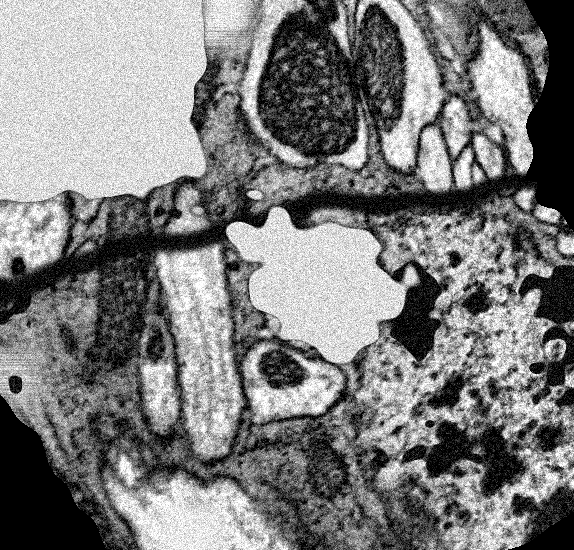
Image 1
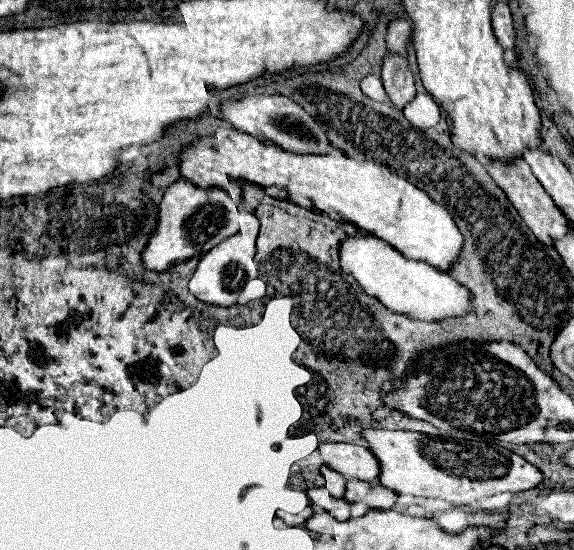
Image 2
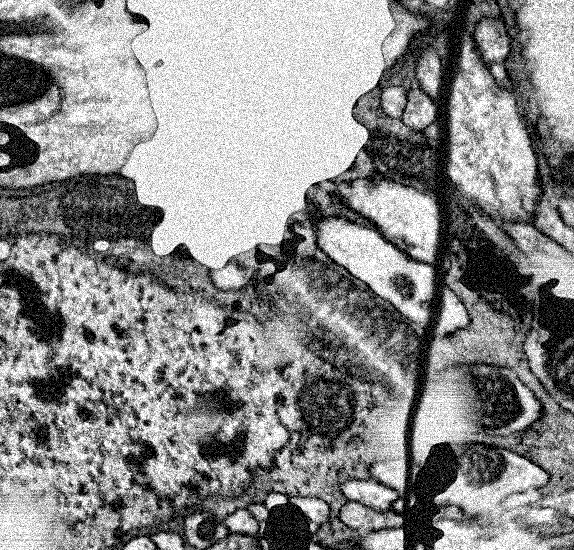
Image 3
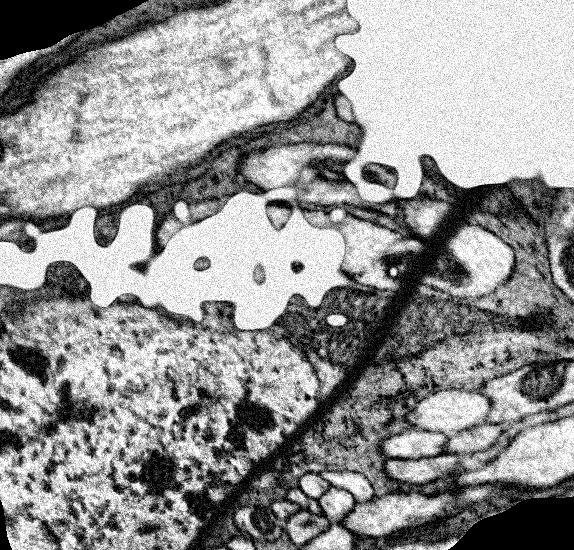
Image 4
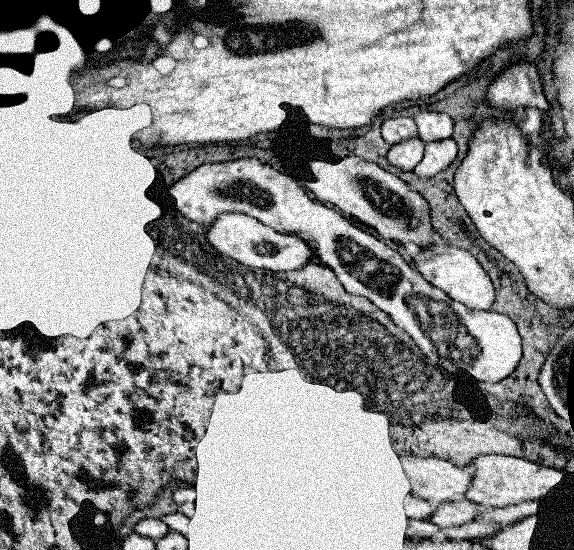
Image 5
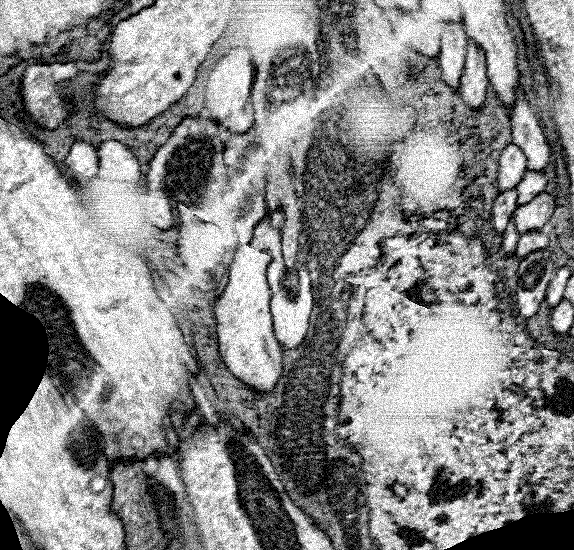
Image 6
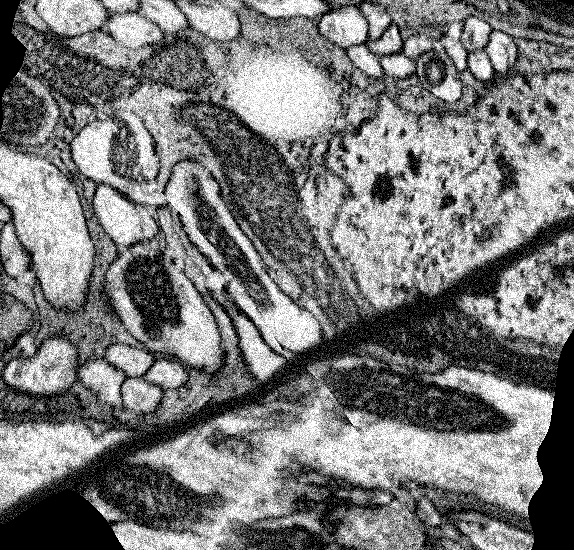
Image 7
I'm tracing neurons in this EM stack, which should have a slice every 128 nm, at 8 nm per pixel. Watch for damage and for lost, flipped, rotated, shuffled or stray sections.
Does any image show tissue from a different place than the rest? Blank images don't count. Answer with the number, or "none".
none

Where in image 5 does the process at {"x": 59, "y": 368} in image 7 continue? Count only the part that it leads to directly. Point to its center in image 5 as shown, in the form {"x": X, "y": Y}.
{"x": 519, "y": 85}

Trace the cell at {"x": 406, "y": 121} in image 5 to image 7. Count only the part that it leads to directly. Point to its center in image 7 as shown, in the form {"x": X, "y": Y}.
{"x": 141, "y": 396}

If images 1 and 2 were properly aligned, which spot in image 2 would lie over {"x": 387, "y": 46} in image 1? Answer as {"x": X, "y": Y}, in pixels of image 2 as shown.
{"x": 449, "y": 466}

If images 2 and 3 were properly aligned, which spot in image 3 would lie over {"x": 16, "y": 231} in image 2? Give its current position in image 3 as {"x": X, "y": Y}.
{"x": 33, "y": 222}

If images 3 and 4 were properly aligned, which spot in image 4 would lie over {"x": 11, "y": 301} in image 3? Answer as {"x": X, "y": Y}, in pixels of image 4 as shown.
{"x": 28, "y": 383}

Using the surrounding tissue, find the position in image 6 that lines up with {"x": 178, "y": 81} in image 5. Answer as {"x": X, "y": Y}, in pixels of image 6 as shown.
{"x": 154, "y": 438}

